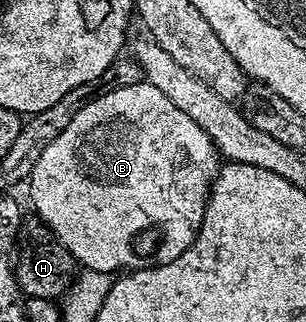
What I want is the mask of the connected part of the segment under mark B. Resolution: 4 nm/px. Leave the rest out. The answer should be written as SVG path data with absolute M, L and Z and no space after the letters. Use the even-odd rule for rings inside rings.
M141 81L113 87L103 93L105 95L97 94L92 98L80 110L78 117L74 117L74 121L70 121L70 125L66 125L66 129L62 129L46 149L42 149L38 165L34 165L26 180L32 207L37 211L33 212L49 231L54 232L73 260L89 271L116 273L131 268L136 259L131 243L151 227L160 231L164 238L164 244L153 253L151 262L174 261L174 257L186 253L202 225L208 194L212 191L216 172L222 166L221 156L206 129L182 113L182 109L178 109L162 89Z

